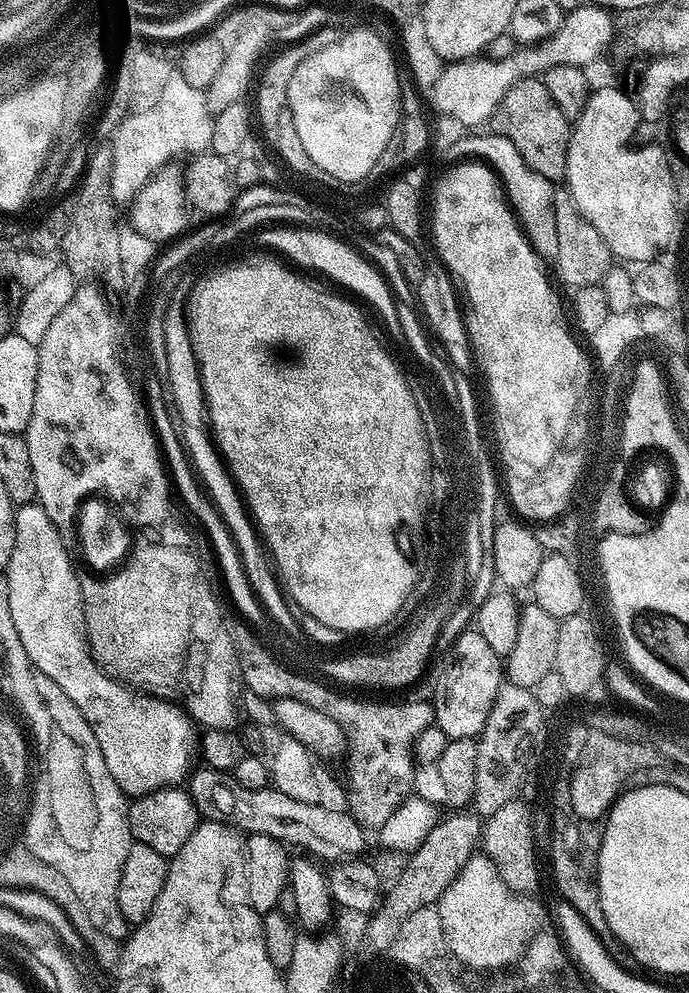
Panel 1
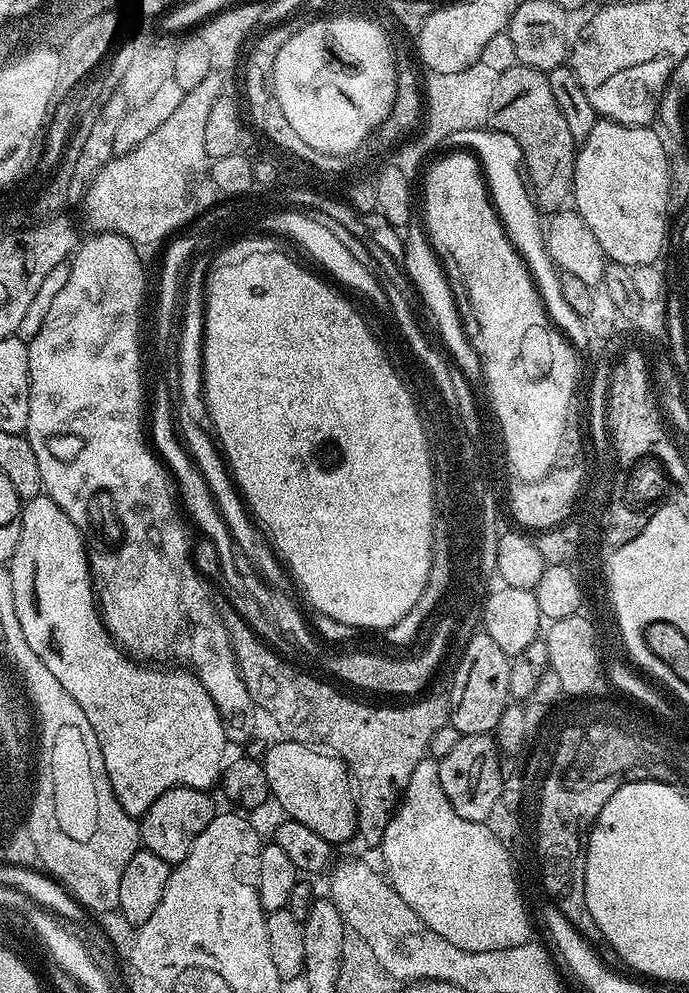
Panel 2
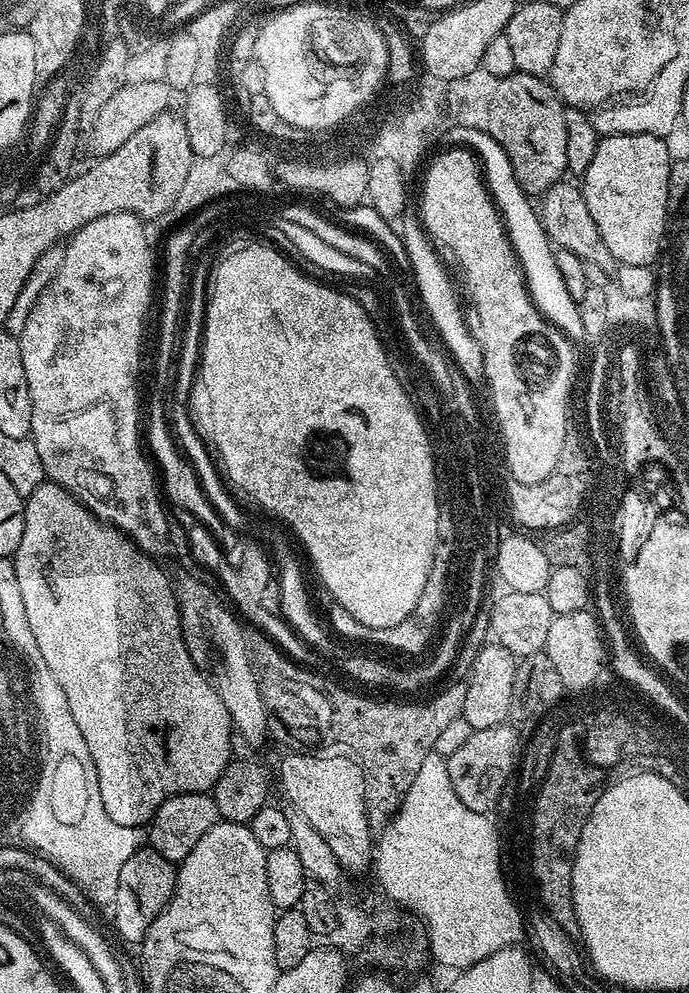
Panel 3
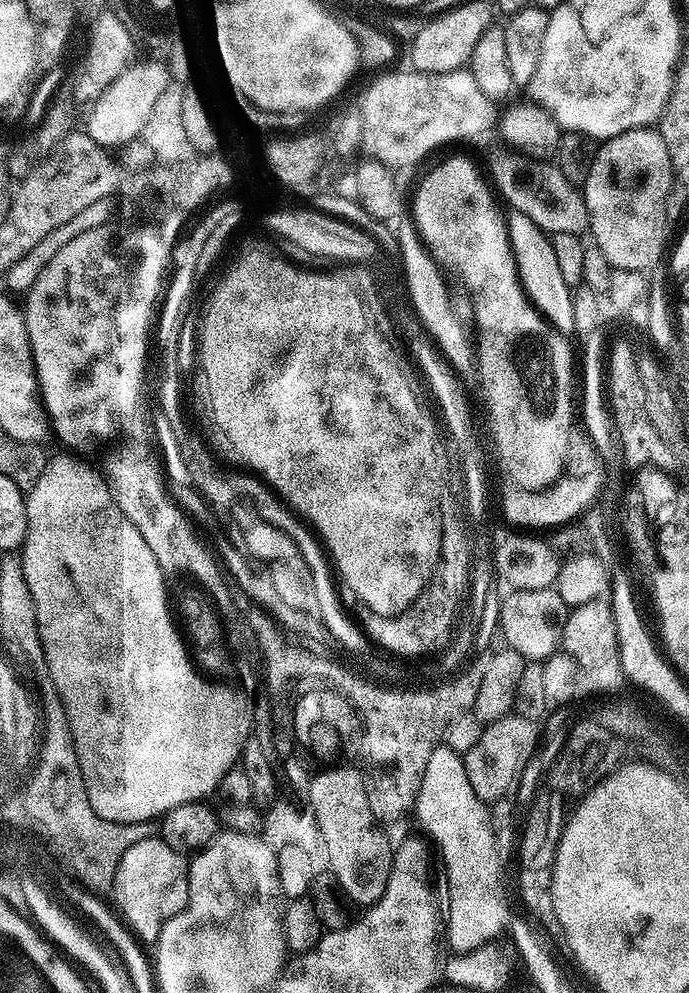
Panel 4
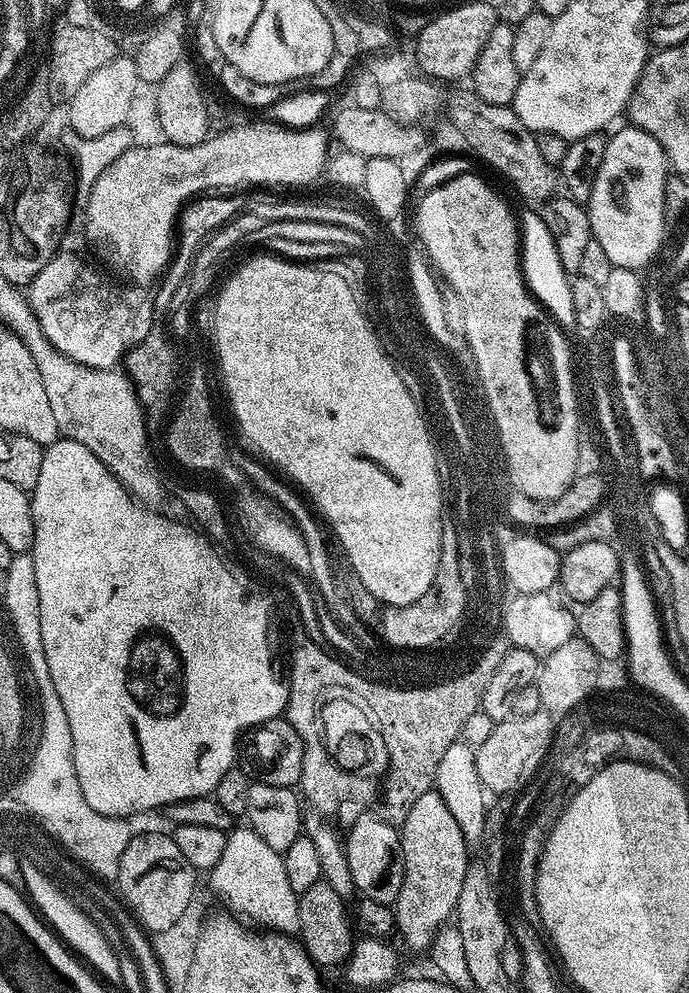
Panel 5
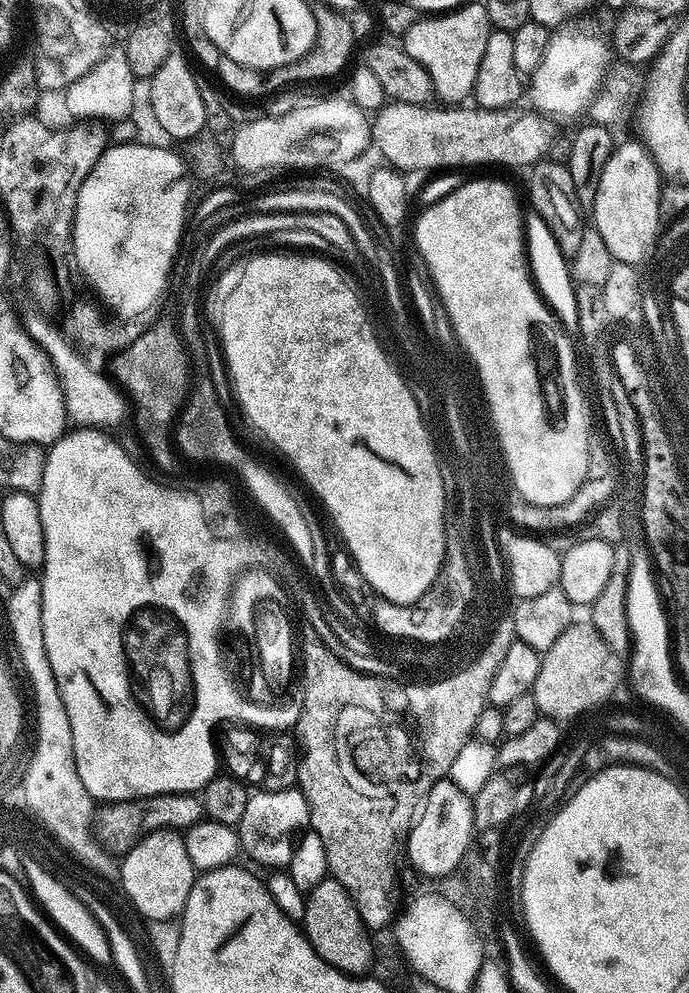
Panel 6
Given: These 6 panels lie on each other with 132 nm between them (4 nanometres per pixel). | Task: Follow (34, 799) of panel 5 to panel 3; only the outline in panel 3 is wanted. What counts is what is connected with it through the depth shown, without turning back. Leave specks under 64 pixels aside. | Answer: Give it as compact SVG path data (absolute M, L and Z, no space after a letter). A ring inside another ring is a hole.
M12 588L12 614L4 612L4 624L8 624L12 640L24 648L24 656L32 660L32 668L36 671L36 704L40 704L40 712L46 713L44 732L48 736L48 760L44 767L42 791L36 792L36 804L32 804L30 822L24 827L24 833L26 839L33 842L33 849L73 880L91 903L93 900L96 904L111 905L118 894L118 874L122 874L122 866L126 866L131 856L145 847L146 832L143 827L118 826L118 822L106 814L106 806L102 806L102 794L98 790L98 772L94 770L94 758L90 758L90 746L86 746L86 738L82 738L82 730L78 730L78 722L74 722L74 714L70 714L66 693L62 686L58 686L58 678L50 674L50 666L46 666L46 658L42 658L38 642L34 642L34 633L30 631L30 622L26 614L22 614L22 608L26 606L22 606L22 600L18 600L18 594Z

